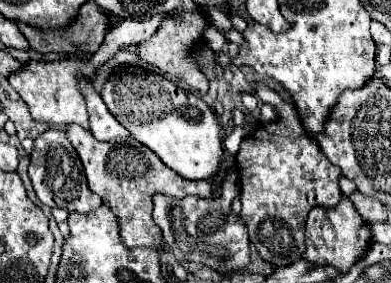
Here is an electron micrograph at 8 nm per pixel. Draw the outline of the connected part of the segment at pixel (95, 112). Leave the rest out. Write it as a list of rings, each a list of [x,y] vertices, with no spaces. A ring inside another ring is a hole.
[[[79,77],[79,87],[85,95],[87,109],[89,109],[89,123],[93,137],[99,141],[113,141],[113,139],[127,139],[131,133],[109,113],[107,105],[99,97],[99,93],[93,89],[91,83],[87,83],[83,77]]]

